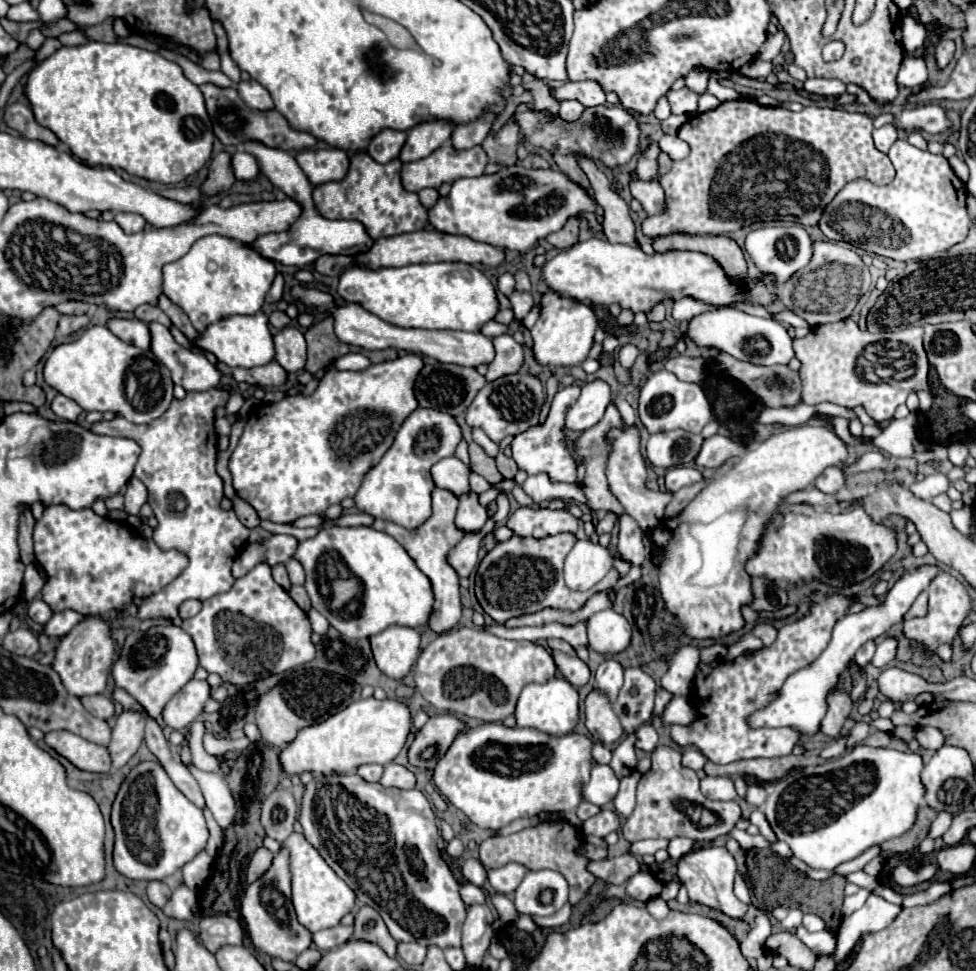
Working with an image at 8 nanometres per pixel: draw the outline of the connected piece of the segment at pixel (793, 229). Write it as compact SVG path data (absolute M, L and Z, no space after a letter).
M798 224L794 226L768 226L754 230L746 236L746 252L764 276L772 276L776 284L784 284L794 272L802 270L812 258L812 240L806 230Z

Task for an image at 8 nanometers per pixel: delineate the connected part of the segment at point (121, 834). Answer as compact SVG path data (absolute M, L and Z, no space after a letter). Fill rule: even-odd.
M142 762L126 776L112 806L116 832L114 866L132 880L164 880L206 848L208 826L196 808L168 778L158 762Z

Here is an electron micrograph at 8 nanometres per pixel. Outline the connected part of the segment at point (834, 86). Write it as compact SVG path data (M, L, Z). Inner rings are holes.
M808 78L804 82L804 90L816 96L824 96L824 98L838 98L840 94L846 92L846 84L842 84L840 80L828 80L828 78Z

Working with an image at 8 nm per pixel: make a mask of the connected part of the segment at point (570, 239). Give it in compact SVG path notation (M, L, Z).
M580 214L580 216L572 216L568 218L568 222L558 230L558 232L552 232L546 236L546 240L558 248L558 250L564 250L564 248L570 248L572 244L578 242L578 228L580 228L580 220L578 218L584 218L586 214Z

